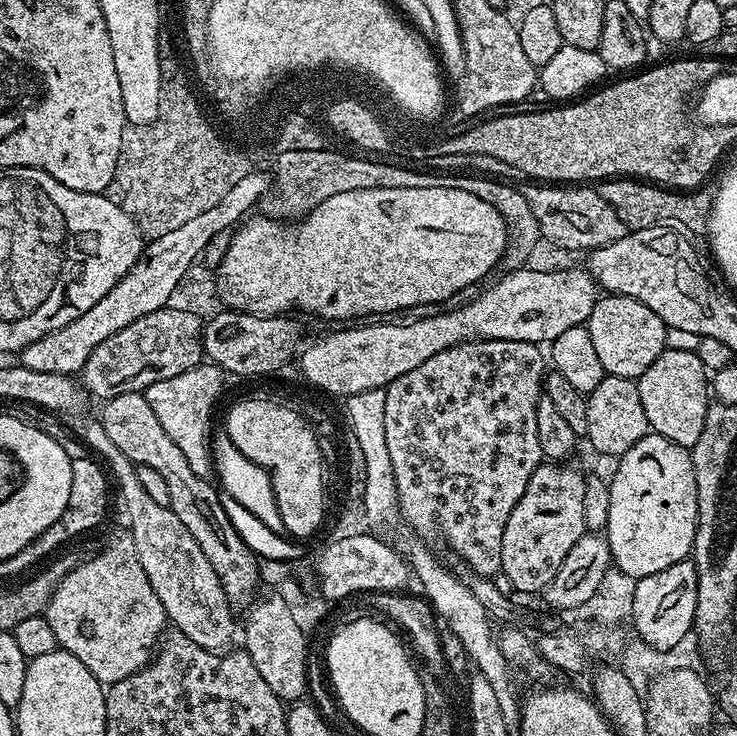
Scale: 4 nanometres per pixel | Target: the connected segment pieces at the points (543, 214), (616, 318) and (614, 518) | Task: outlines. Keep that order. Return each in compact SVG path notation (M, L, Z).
M540 182L529 185L523 189L523 194L526 202L530 202L530 210L534 210L534 218L538 218L540 234L545 241L576 252L579 248L601 248L624 236L626 225L623 216L604 201L597 189L596 192L592 189L595 187L545 186Z
M611 294L597 299L594 310L590 310L588 315L586 327L605 373L627 380L636 380L647 370L650 362L664 352L668 332L662 318L658 318L650 306L642 306L642 302L629 296Z
M649 434L634 442L617 464L608 485L610 514L606 529L615 571L639 578L689 559L698 518L691 451L670 442L670 438Z

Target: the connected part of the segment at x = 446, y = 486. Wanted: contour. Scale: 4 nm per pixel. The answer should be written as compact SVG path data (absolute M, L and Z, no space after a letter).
M465 340L458 346L450 346L450 350L442 350L442 354L434 354L434 358L422 362L414 370L402 374L393 384L384 389L386 394L386 447L390 450L390 463L394 470L394 484L397 486L397 506L399 515L410 529L425 534L431 528L437 528L444 535L444 540L473 568L477 577L494 577L500 571L502 558L502 530L506 530L506 518L510 518L510 510L518 506L518 498L526 494L526 482L530 482L530 474L542 462L538 446L538 420L536 407L542 395L542 385L546 375L546 356L539 347L530 342L514 342L513 340Z

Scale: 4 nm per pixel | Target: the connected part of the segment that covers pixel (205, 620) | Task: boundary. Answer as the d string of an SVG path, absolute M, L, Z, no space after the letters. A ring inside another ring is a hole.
M92 416L79 422L79 434L84 438L85 442L93 449L90 449L95 455L101 458L105 467L110 471L113 481L120 483L120 496L124 499L124 512L128 515L128 524L130 535L134 542L134 550L138 550L138 562L142 562L142 570L146 570L146 578L150 578L150 586L154 586L154 594L158 594L158 602L162 602L165 617L170 621L171 627L175 631L186 634L186 638L190 638L190 642L198 642L198 646L202 646L211 652L223 653L229 647L228 644L232 640L232 635L237 635L238 624L232 621L233 605L229 604L224 591L222 590L222 582L220 576L214 574L214 566L210 566L210 558L206 558L206 554L202 554L202 546L198 546L198 542L194 542L194 534L190 534L190 530L186 530L186 526L182 526L178 514L174 514L174 510L166 504L154 502L154 498L150 498L150 494L146 494L146 490L142 490L142 482L138 482L138 474L136 473L137 465L132 460L126 458L124 451L119 450L106 435L106 428L99 420L99 417Z

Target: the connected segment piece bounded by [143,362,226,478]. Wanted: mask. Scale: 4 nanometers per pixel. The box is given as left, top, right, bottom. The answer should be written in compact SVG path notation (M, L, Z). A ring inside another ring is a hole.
M201 362L196 367L186 370L186 374L177 374L175 378L162 378L162 382L154 382L154 386L143 391L146 402L150 402L150 410L158 417L158 423L170 434L170 439L182 450L186 463L194 474L208 478L213 475L212 411L216 408L216 399L224 388L225 373L211 362Z

